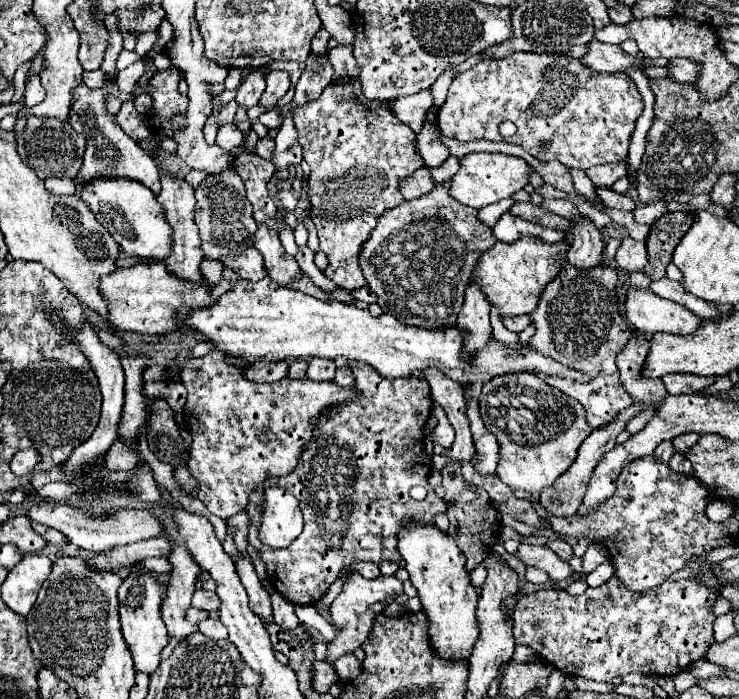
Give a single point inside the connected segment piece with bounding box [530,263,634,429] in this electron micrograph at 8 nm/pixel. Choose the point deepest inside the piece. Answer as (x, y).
(577, 321)

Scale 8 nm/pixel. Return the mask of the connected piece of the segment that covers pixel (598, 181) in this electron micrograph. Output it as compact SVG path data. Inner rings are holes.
M620 161L620 163L610 163L610 165L600 165L600 167L592 167L586 171L586 175L592 179L594 185L598 187L610 187L616 179L624 177L628 173L628 163Z

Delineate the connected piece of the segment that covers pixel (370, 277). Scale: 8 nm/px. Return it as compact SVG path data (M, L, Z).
M450 181L436 185L430 193L404 201L402 205L384 211L378 217L376 227L370 237L362 243L362 251L358 255L358 265L366 277L368 287L386 303L386 309L402 323L412 323L416 327L452 327L456 325L456 317L464 303L464 289L470 281L472 269L478 263L478 257L494 247L498 239L492 235L492 227L484 225L478 217L478 211L472 207L464 207L456 203L450 195Z

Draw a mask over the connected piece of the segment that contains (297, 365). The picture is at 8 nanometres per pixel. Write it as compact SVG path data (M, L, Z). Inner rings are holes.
M302 359L292 361L292 363L290 363L290 369L288 369L288 377L290 377L290 379L304 379L306 367L308 367L308 361L302 361Z

